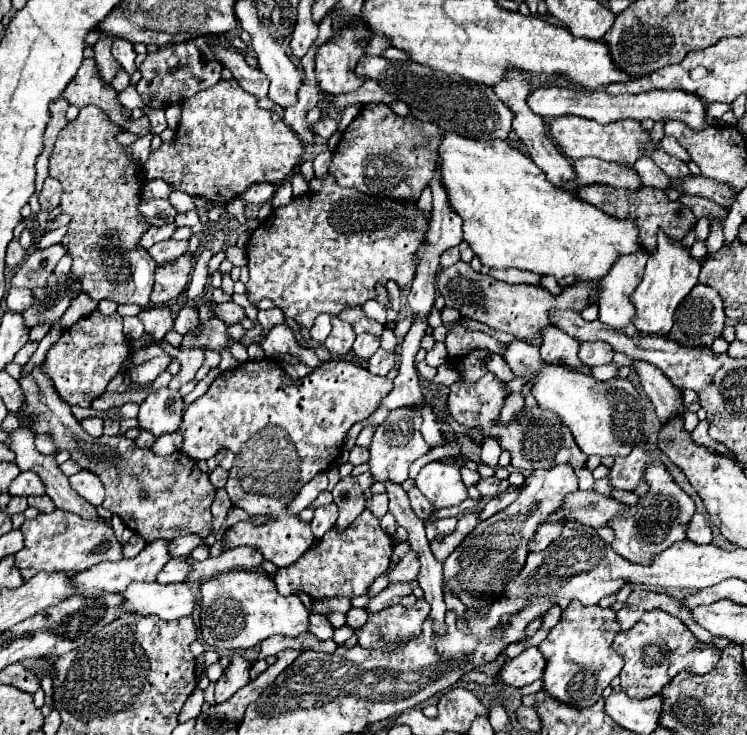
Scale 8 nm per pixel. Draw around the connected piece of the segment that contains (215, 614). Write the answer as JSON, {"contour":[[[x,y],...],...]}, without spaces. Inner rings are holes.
{"contour":[[[228,571],[200,587],[202,611],[200,611],[200,633],[202,641],[216,651],[244,651],[266,637],[288,635],[298,637],[308,631],[310,611],[298,595],[280,595],[274,581],[262,571]]]}

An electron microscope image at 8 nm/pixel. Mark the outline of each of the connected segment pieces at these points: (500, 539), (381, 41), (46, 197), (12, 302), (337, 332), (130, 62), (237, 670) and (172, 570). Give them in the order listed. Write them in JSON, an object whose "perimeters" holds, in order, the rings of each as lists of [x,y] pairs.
{"perimeters":[[[[558,465],[552,469],[538,469],[526,477],[520,497],[498,511],[486,521],[480,521],[472,533],[452,551],[444,563],[444,583],[458,595],[458,599],[474,611],[478,617],[486,617],[496,595],[506,591],[508,583],[514,581],[528,557],[528,543],[534,539],[536,529],[548,521],[548,517],[564,505],[566,495],[578,491],[578,477],[570,465]]],[[[374,35],[372,39],[370,39],[370,43],[368,43],[368,55],[382,55],[388,47],[392,47],[392,41],[388,41],[388,39],[384,39],[382,35]]],[[[48,177],[48,179],[44,181],[42,193],[40,193],[40,197],[38,197],[42,209],[56,209],[56,207],[58,207],[58,201],[60,201],[60,195],[62,195],[62,185],[60,185],[60,181]]],[[[12,287],[8,291],[8,297],[6,297],[6,307],[10,311],[26,311],[28,307],[32,307],[36,301],[34,301],[34,293],[30,289],[18,289],[18,287]]],[[[338,317],[332,319],[332,333],[324,341],[324,345],[330,349],[334,357],[342,357],[352,349],[352,343],[356,339],[356,333],[350,329],[346,321],[340,321]]],[[[120,39],[118,43],[114,43],[114,49],[112,49],[112,53],[114,53],[114,59],[132,75],[134,71],[136,71],[136,63],[134,63],[134,59],[136,59],[136,53],[134,53],[134,49],[132,49],[132,43],[130,41],[126,41],[126,39]]],[[[230,653],[230,665],[224,669],[224,675],[216,681],[216,703],[230,699],[240,687],[250,683],[250,663],[242,653]]],[[[184,555],[184,557],[172,557],[164,569],[158,573],[158,583],[180,583],[186,579],[186,575],[192,571],[190,567],[190,561],[192,557],[190,555]]]]}

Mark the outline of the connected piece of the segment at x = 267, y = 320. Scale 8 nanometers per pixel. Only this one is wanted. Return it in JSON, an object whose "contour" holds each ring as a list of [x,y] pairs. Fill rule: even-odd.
{"contour":[[[274,307],[274,309],[268,309],[268,311],[258,311],[258,321],[262,323],[262,327],[266,329],[266,333],[274,327],[274,325],[286,325],[286,317],[284,317],[284,313],[278,309],[278,307]]]}

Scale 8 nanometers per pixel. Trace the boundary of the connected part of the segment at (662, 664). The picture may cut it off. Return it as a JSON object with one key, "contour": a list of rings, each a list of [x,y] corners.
{"contour":[[[662,609],[644,613],[644,617],[628,631],[620,631],[612,643],[614,651],[624,659],[620,673],[620,687],[634,699],[648,699],[662,691],[680,671],[694,675],[710,673],[720,661],[722,651],[714,643],[704,643],[692,635],[692,631],[676,617]]]}

